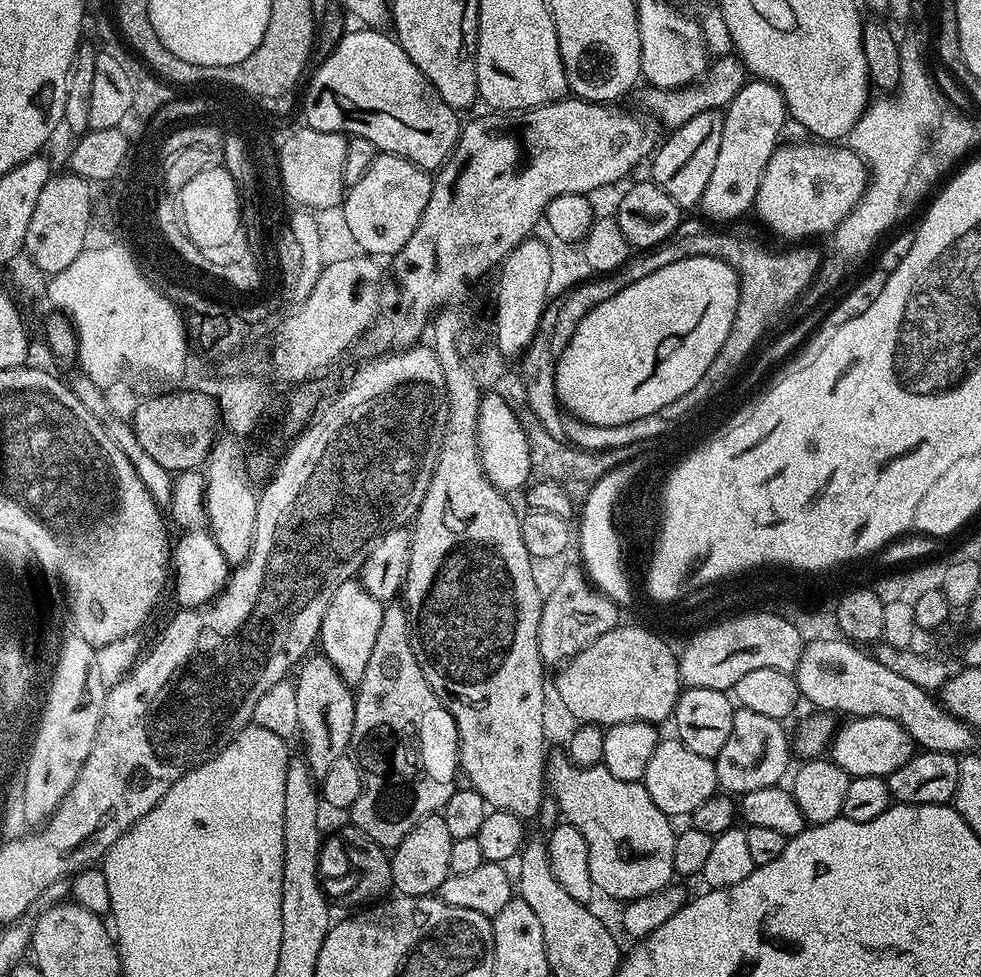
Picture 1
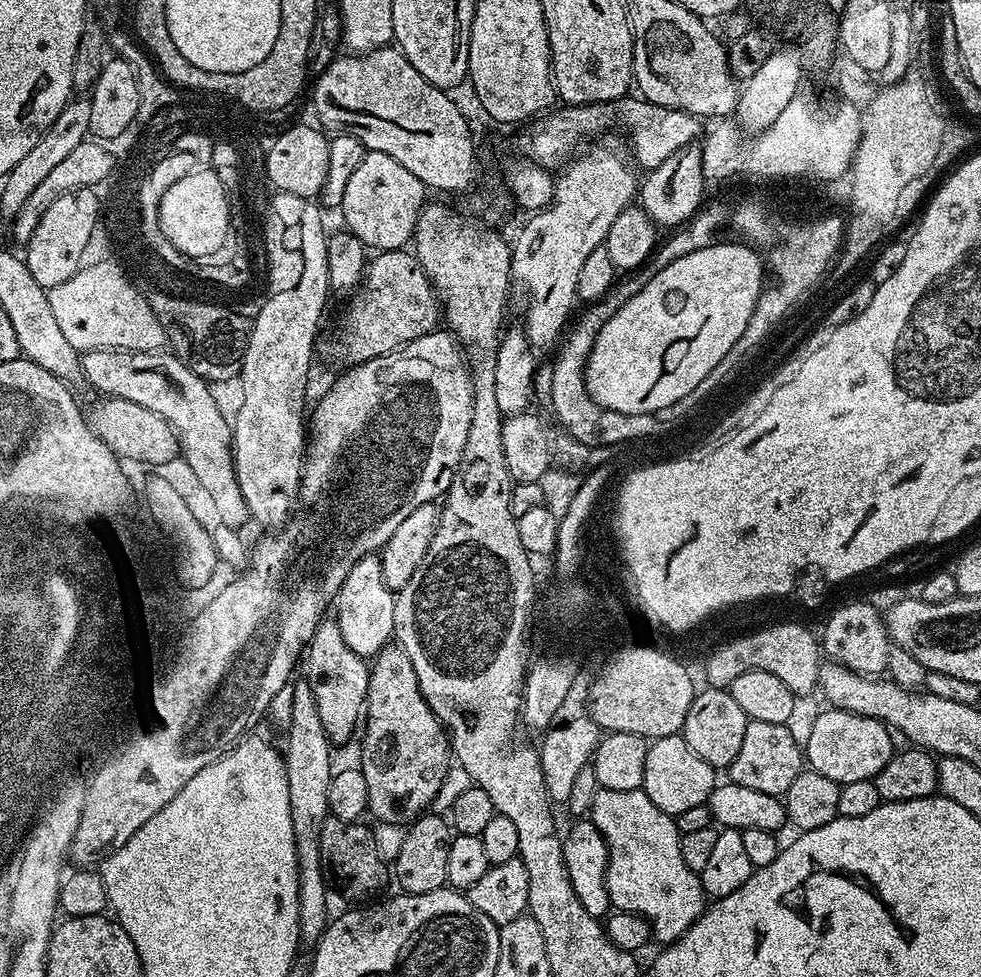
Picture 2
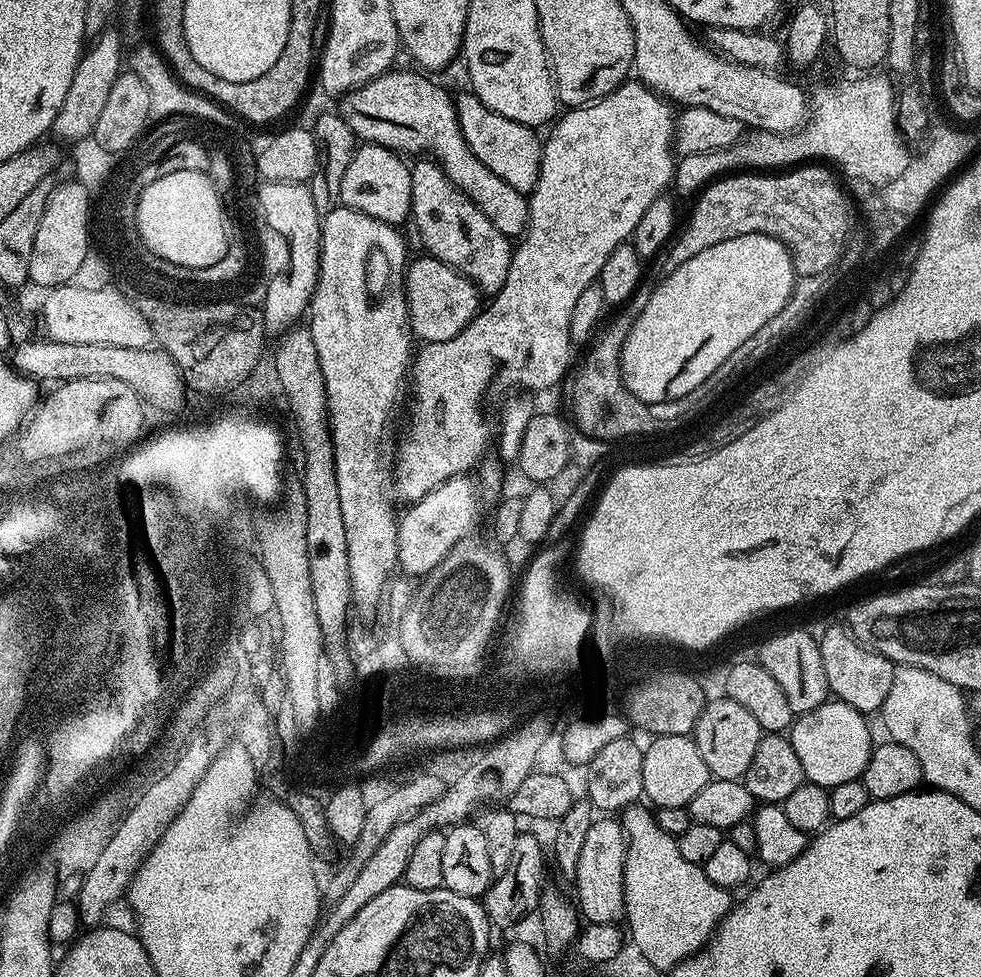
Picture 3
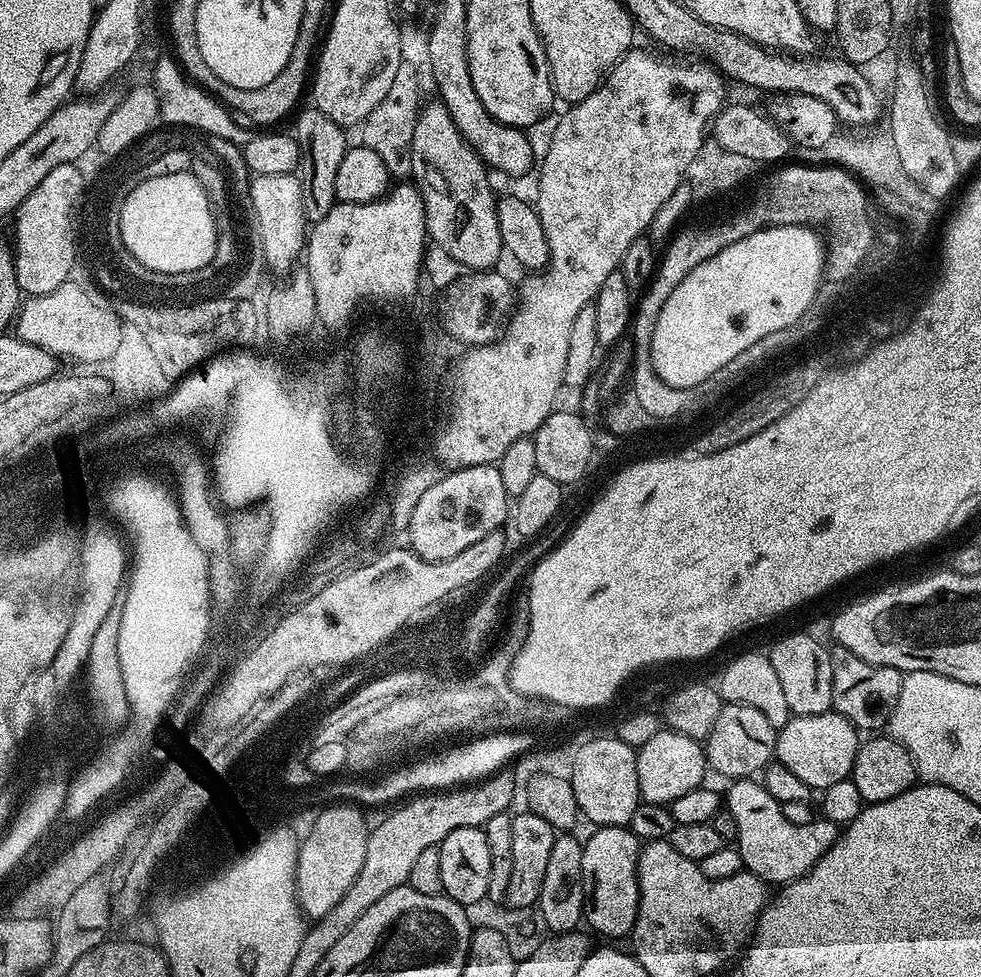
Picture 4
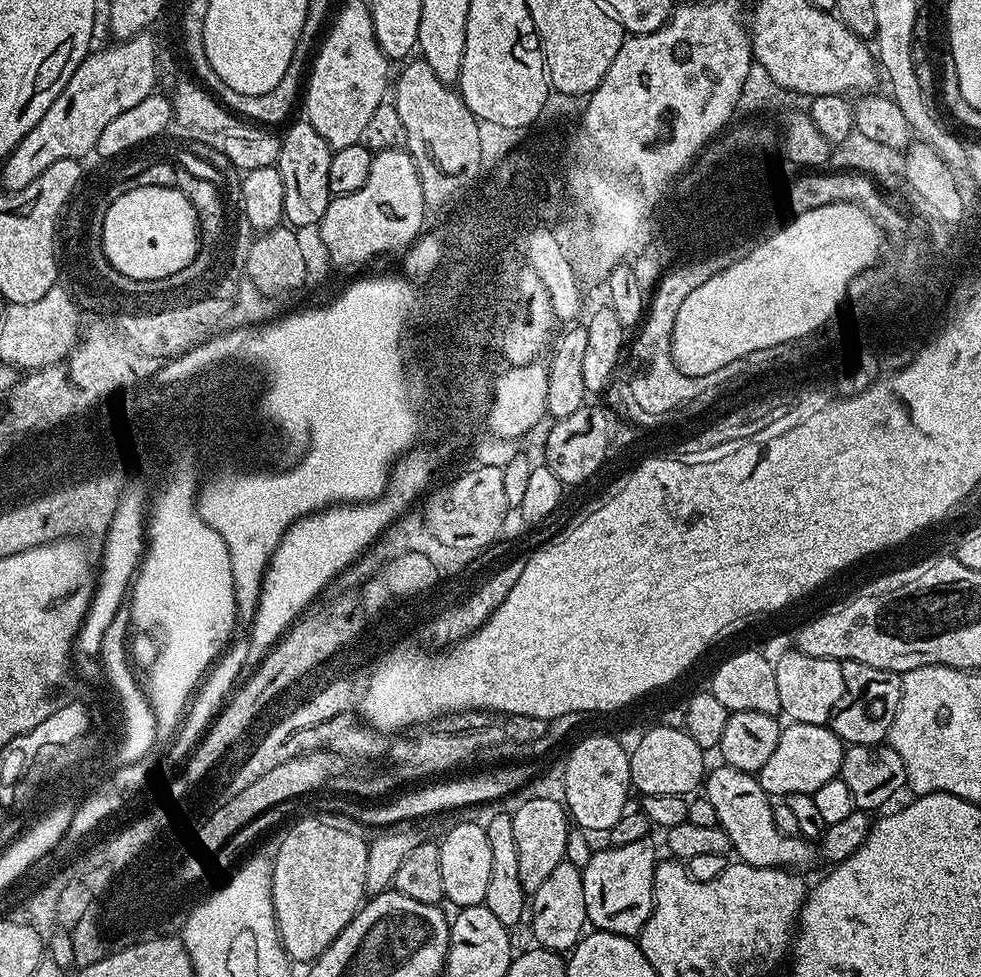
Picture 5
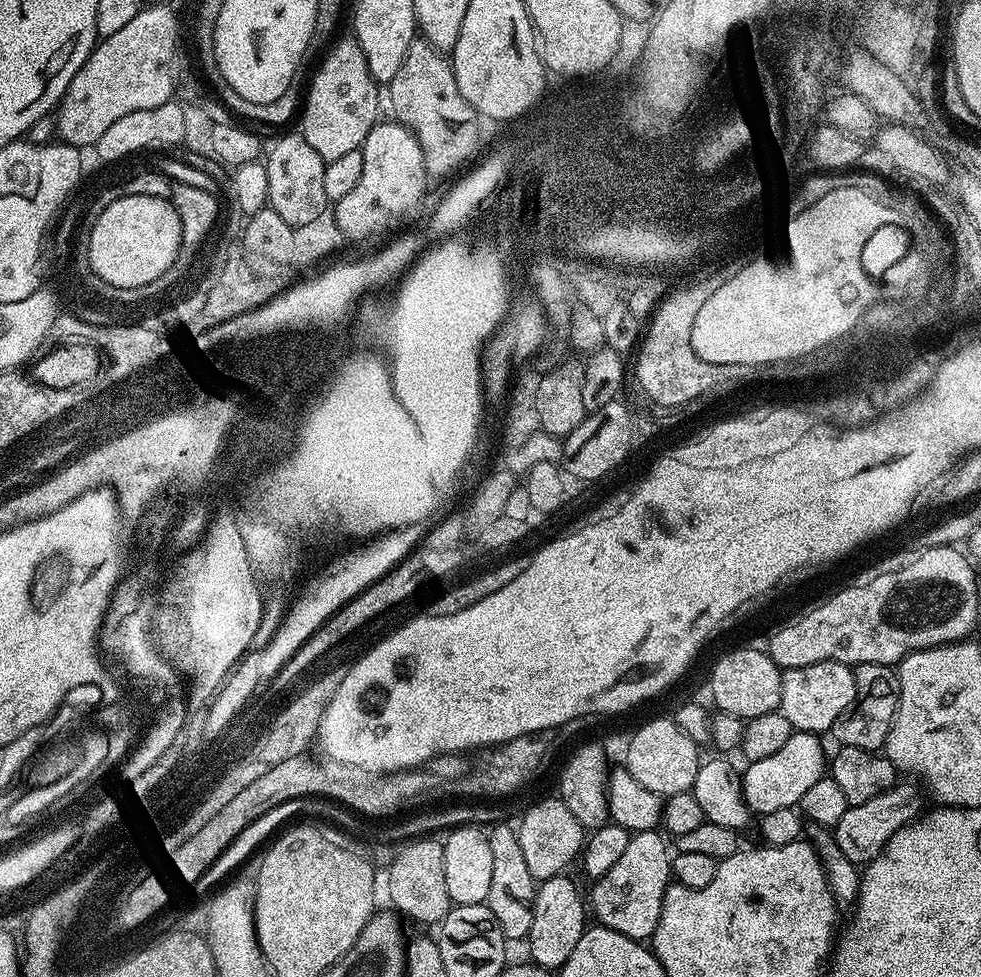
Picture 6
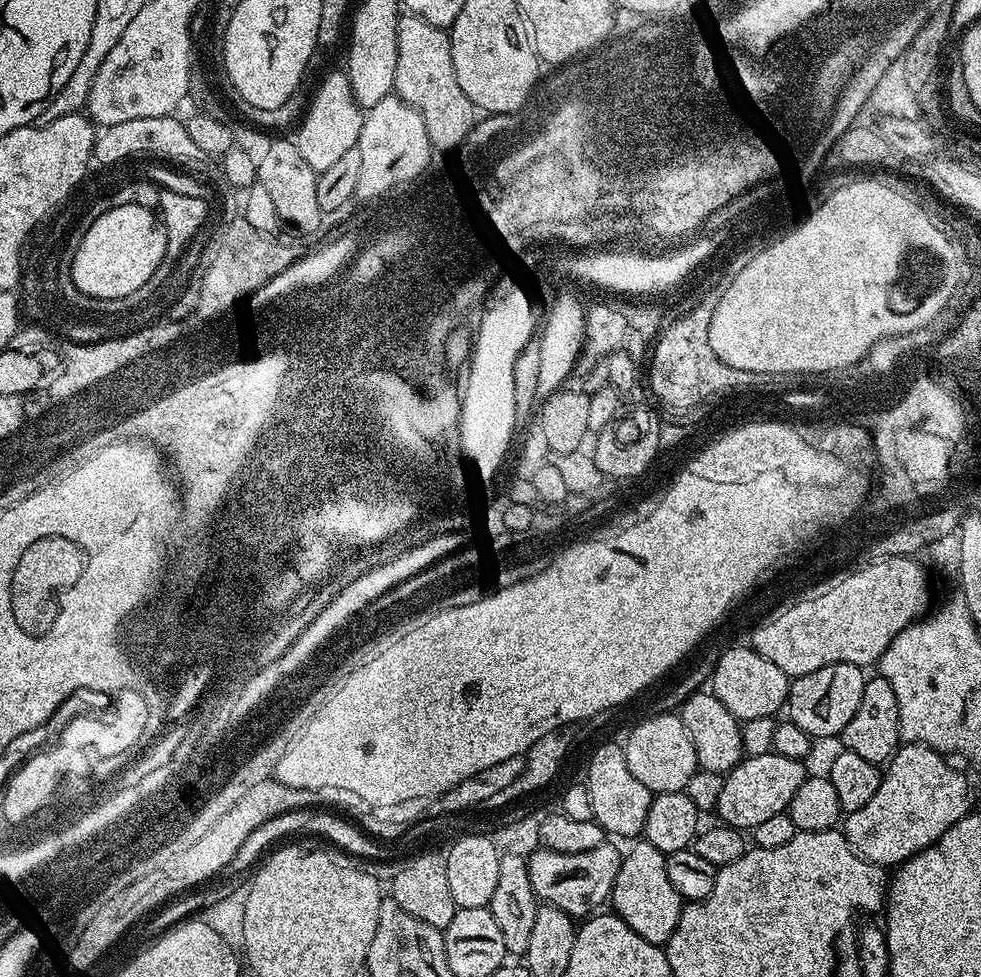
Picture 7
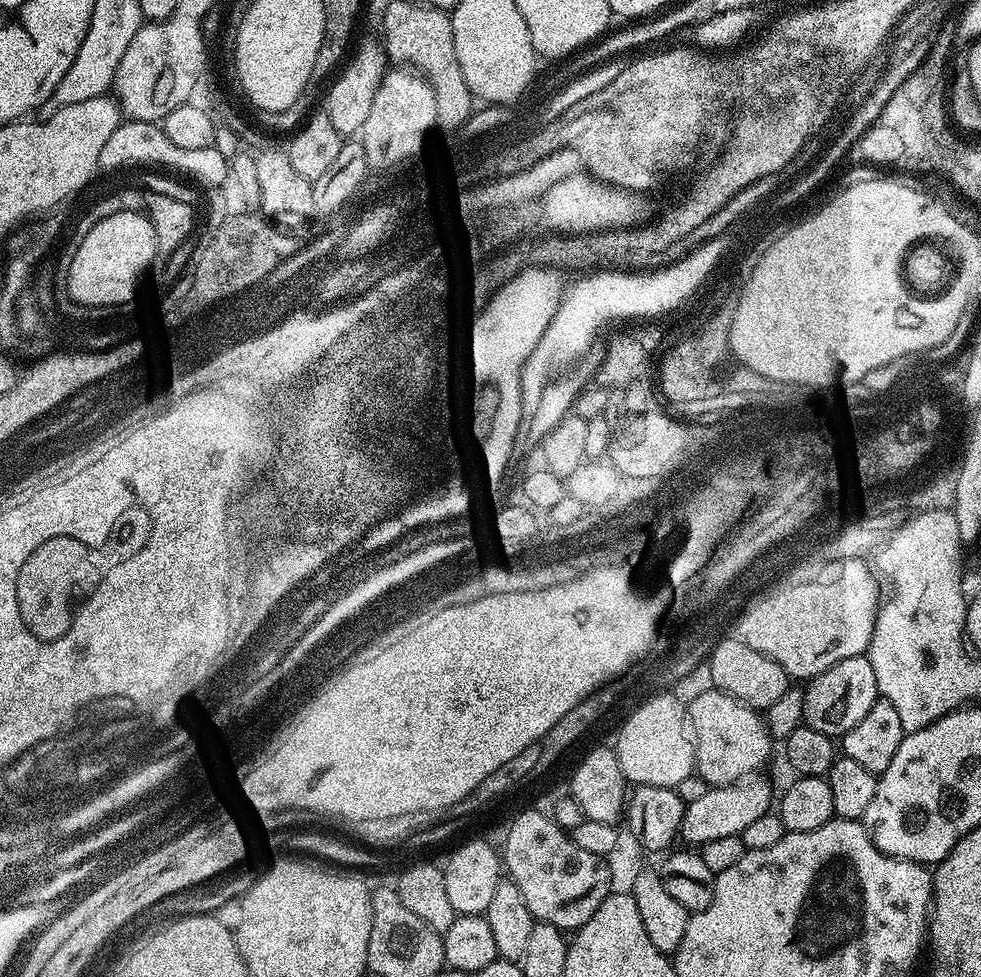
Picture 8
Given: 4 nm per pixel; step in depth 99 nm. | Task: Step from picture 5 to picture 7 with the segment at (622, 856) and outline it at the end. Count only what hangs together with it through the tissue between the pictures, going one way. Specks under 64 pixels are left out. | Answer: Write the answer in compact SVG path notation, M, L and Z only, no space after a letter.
M643 838L637 839L632 849L623 853L621 868L614 878L610 895L611 911L634 930L646 942L667 945L670 934L674 934L674 926L678 926L678 918L682 901L678 890L666 875L666 856L658 850L658 846L650 846L650 842Z

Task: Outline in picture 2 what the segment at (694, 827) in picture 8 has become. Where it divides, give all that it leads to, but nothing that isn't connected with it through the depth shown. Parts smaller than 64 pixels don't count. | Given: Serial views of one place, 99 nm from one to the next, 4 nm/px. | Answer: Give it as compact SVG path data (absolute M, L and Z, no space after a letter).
M829 707L827 711L809 726L808 737L803 737L802 751L807 767L818 774L826 774L826 778L838 785L876 777L878 770L894 755L893 733L888 725L846 708Z

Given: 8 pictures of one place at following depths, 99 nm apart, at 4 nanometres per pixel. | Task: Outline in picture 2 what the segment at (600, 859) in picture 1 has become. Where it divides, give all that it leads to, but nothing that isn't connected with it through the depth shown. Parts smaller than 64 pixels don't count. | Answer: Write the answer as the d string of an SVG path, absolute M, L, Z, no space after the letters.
M643 788L634 790L597 791L590 819L594 826L606 838L608 847L608 902L615 911L638 914L652 926L652 940L660 946L674 944L695 920L704 913L706 897L704 887L700 885L700 877L686 862L682 862L682 846L680 845L681 829L670 814L658 810L654 802L645 794Z

